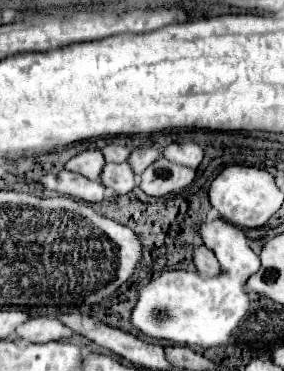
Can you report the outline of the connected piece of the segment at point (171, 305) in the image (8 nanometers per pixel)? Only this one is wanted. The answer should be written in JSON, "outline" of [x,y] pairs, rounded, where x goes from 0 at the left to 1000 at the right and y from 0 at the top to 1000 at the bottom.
{"outline":[[[782,590],[718,596],[697,612],[711,655],[746,666],[775,704],[782,741],[704,747],[697,736],[606,730],[585,736],[493,779],[493,806],[465,838],[465,871],[507,903],[542,914],[585,914],[620,930],[655,930],[683,941],[732,941],[746,930],[789,930],[817,908],[845,860],[880,833],[880,806],[866,795],[866,752],[908,730],[915,698],[880,671],[873,644],[852,617],[796,601]]]}

